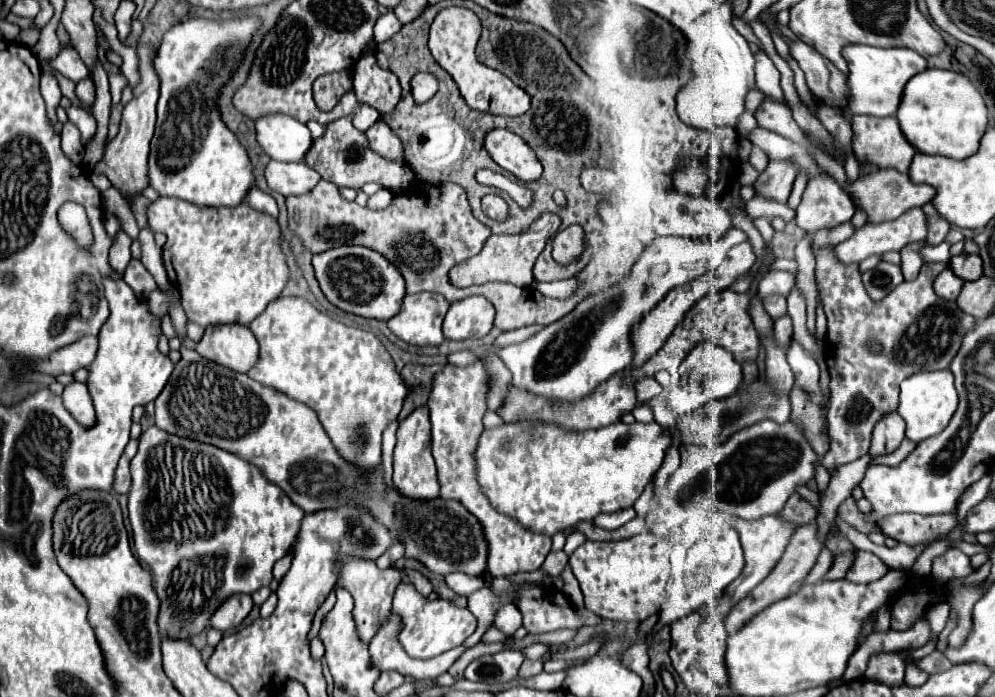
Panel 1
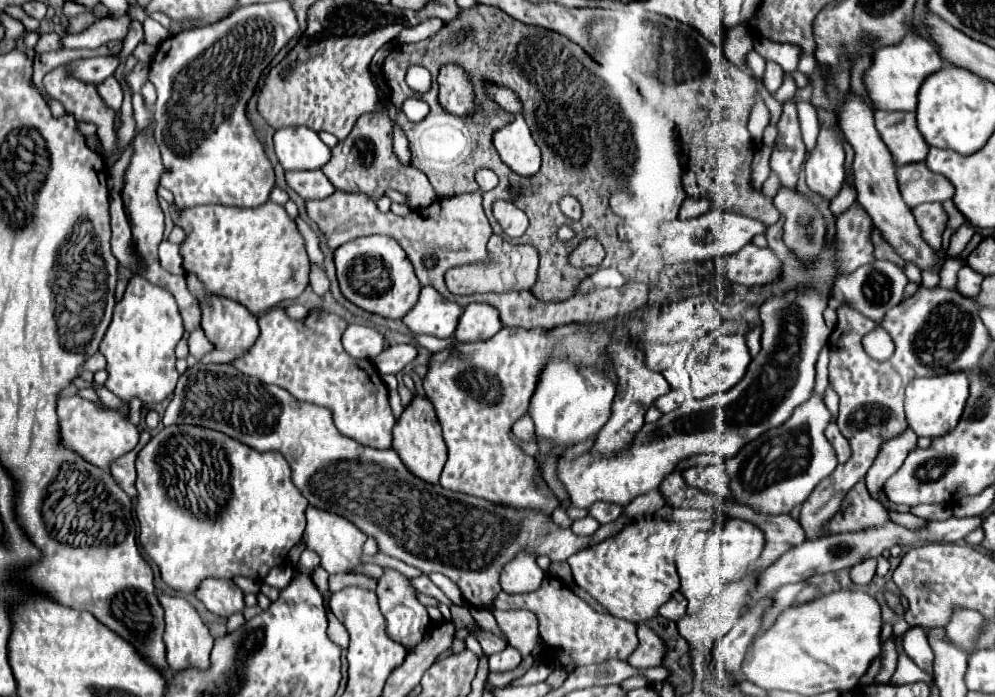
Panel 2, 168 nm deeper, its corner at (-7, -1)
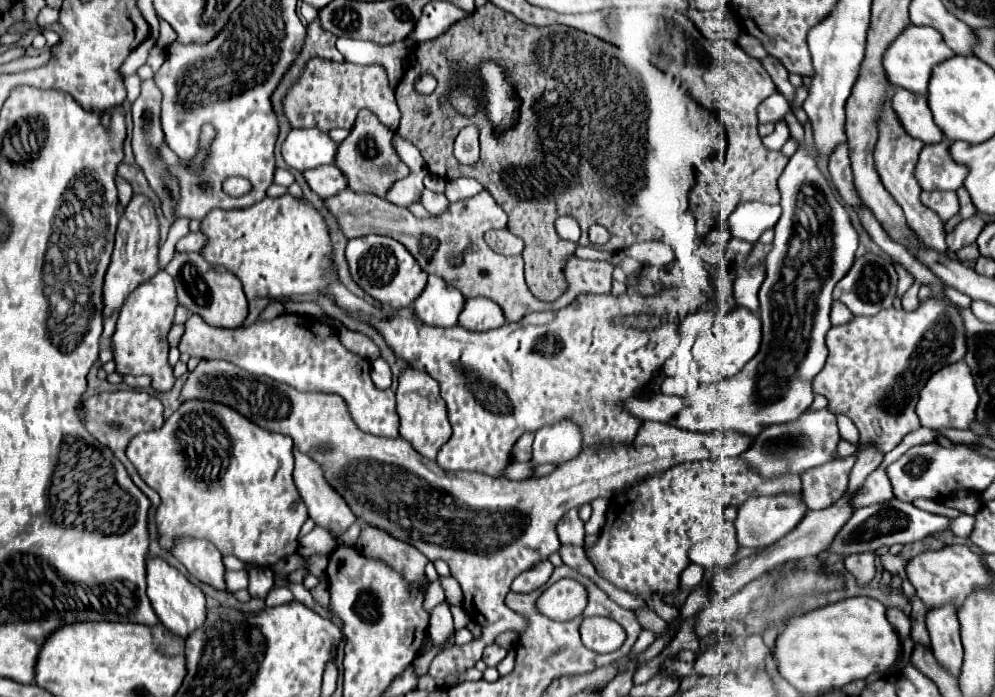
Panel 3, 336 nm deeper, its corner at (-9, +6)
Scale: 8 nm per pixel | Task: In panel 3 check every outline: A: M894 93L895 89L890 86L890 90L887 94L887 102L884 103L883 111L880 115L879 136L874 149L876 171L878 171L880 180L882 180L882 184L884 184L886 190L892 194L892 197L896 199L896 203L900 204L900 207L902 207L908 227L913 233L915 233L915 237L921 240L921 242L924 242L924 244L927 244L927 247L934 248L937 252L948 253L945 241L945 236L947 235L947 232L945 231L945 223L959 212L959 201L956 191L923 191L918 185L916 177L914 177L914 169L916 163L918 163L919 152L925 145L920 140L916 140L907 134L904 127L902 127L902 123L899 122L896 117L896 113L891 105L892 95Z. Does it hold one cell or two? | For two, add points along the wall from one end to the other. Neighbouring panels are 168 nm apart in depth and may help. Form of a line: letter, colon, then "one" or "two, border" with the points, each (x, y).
A: two, border (922, 190), (919, 193), (919, 199), (945, 222)

